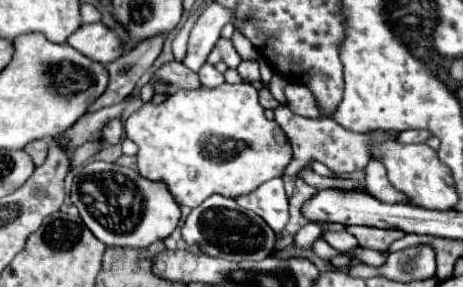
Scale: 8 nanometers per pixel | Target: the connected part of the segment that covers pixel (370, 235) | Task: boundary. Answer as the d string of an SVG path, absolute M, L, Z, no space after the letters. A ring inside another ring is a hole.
M349 228L347 232L351 232L359 246L365 246L365 248L373 248L373 250L379 250L379 252L387 252L389 244L401 236L405 236L403 230L385 230L385 228Z

